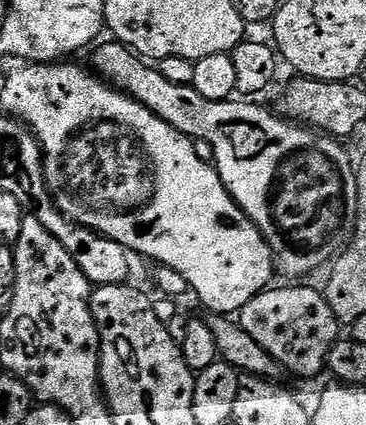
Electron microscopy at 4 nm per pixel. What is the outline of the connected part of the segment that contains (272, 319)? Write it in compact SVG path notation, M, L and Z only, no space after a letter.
M271 286L250 299L240 313L240 325L294 376L318 376L327 367L332 346L340 339L340 321L332 314L325 295L314 288L277 288Z

